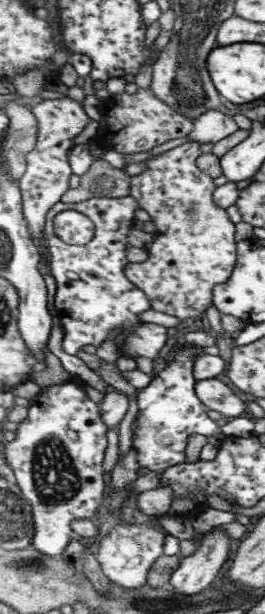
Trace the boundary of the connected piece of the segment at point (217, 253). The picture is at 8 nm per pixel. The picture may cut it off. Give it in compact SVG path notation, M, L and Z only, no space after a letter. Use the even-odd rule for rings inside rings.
M185 142L145 159L143 170L128 178L128 195L136 200L138 208L147 212L155 230L153 241L145 249L147 258L144 262L127 263L124 275L145 293L149 309L175 317L179 321L204 317L207 306L212 304L214 284L225 282L229 278L236 261L234 223L227 217L225 209L213 202L212 192L216 187L213 179L201 172L195 164L195 159L200 154L198 142Z

